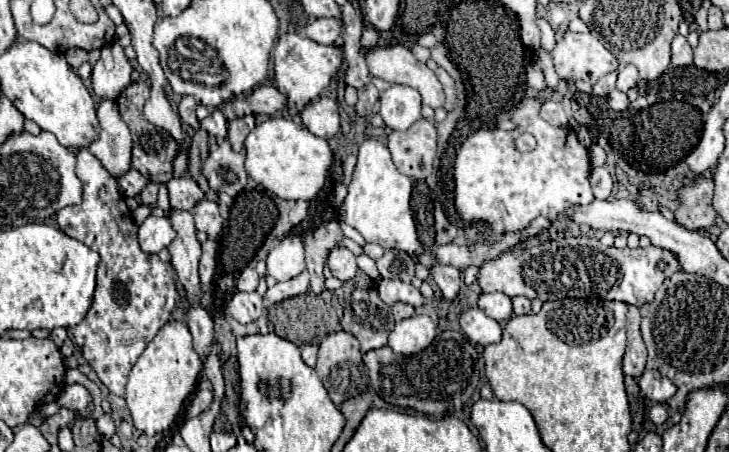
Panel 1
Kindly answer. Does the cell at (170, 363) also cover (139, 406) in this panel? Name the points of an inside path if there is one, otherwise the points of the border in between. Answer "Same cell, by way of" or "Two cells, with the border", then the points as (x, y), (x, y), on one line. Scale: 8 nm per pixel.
Same cell, by way of (147, 382)

